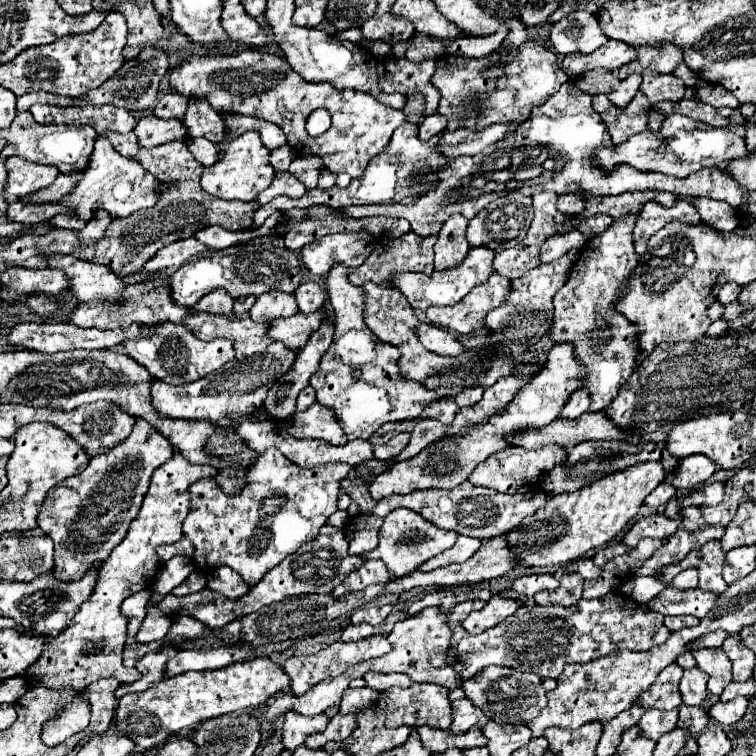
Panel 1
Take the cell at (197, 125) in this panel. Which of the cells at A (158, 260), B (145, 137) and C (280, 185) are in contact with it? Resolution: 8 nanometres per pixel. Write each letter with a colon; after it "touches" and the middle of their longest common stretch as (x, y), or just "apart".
A: apart
B: touches (186, 127)
C: apart

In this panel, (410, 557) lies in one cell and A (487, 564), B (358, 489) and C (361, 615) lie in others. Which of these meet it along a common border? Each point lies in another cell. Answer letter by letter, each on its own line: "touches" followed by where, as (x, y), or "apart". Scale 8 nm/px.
A: touches (404, 574)
B: touches (422, 517)
C: apart

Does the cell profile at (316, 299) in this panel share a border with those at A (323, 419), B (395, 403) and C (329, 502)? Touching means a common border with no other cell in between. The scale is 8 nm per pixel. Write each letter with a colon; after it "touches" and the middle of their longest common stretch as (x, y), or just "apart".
A: apart
B: touches (325, 291)
C: apart

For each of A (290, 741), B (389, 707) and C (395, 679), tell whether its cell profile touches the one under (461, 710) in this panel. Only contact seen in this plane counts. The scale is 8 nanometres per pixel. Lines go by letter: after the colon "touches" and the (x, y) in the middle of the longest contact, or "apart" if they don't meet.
A: apart
B: touches (452, 715)
C: apart

